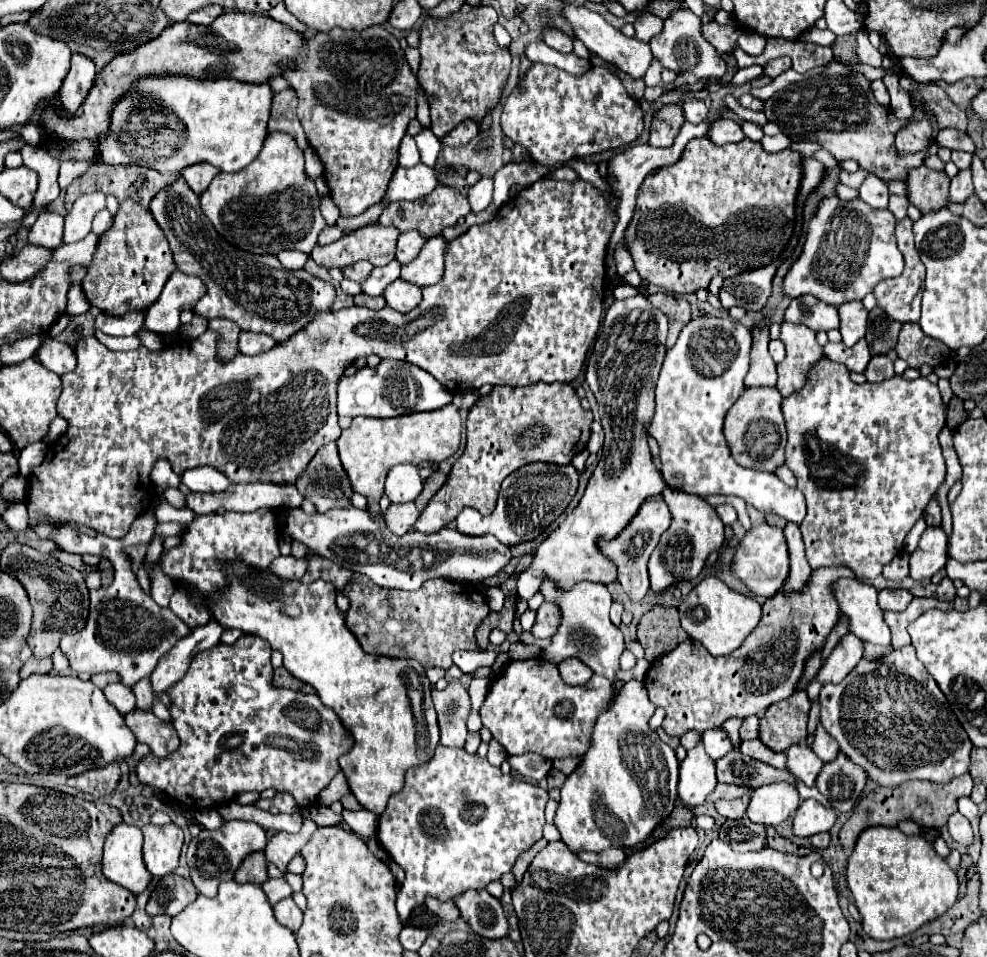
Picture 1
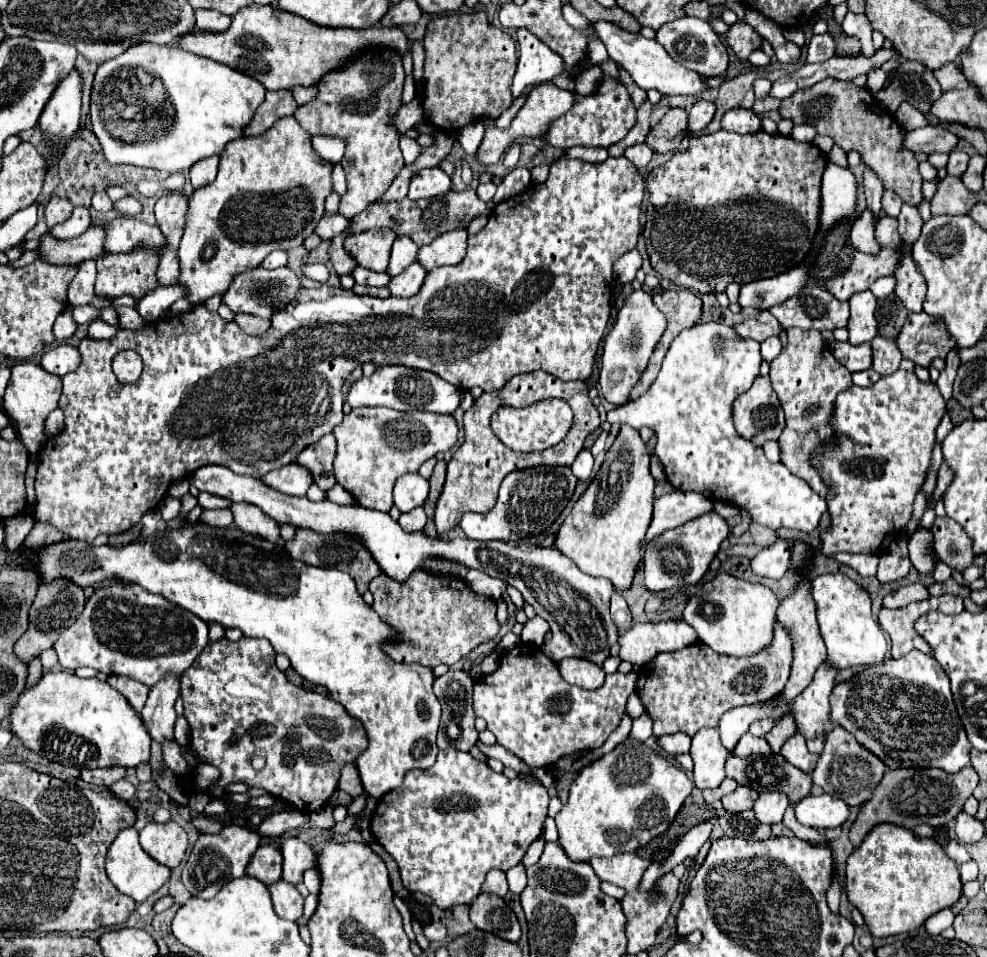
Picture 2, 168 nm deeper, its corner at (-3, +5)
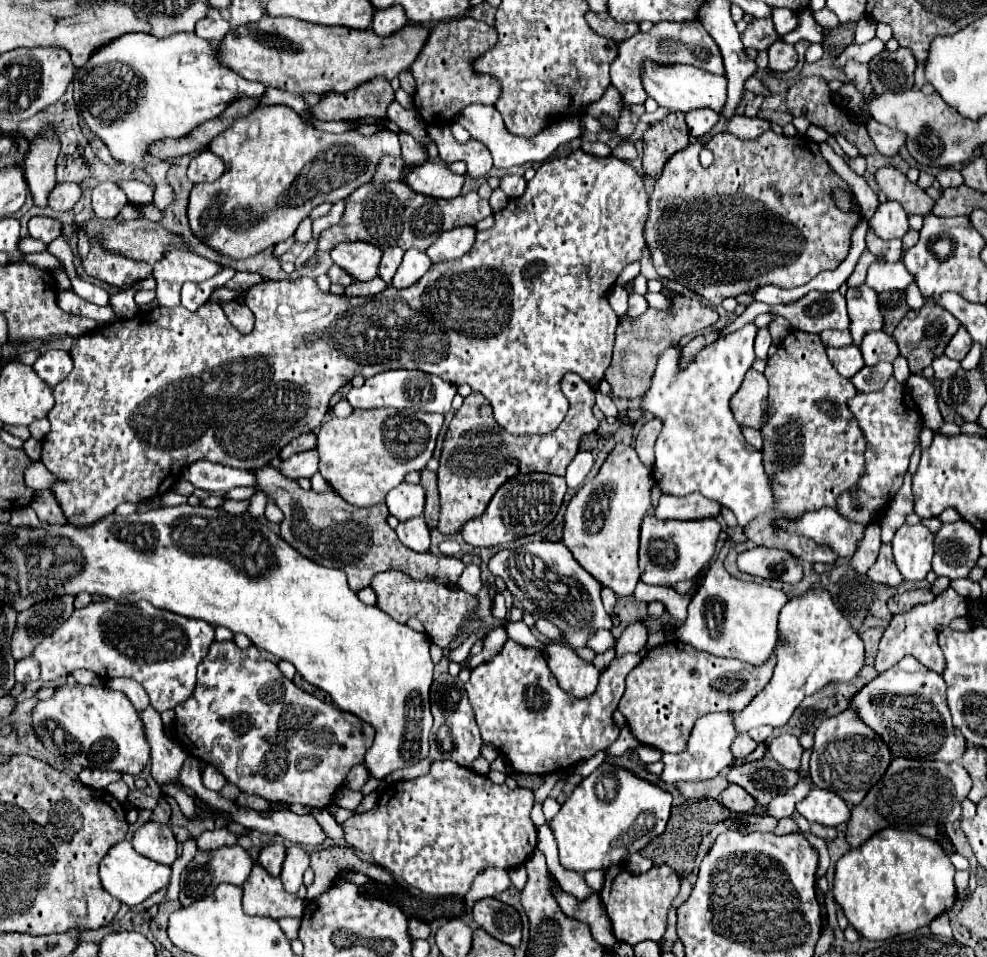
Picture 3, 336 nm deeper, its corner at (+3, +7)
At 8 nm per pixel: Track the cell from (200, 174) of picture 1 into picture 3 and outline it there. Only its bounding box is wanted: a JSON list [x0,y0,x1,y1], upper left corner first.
[189,150,225,184]

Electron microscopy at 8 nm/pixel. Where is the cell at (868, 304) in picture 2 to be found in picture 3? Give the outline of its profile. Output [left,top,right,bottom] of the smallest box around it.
[845,284,885,346]

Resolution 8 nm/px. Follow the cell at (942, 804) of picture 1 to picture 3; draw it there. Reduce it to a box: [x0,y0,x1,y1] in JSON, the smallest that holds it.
[847,758,971,848]

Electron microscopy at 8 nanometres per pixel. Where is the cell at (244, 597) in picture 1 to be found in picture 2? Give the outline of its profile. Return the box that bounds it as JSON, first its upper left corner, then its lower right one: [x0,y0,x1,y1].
[37,526,441,800]

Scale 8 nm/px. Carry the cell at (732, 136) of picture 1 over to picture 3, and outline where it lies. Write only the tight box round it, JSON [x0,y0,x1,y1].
[727,114,771,140]

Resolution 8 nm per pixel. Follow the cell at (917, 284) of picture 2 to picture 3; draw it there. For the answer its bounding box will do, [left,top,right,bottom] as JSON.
[907,284,923,308]

